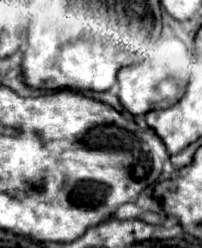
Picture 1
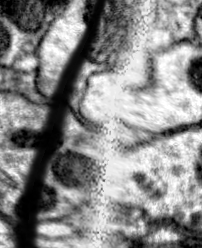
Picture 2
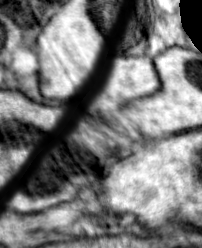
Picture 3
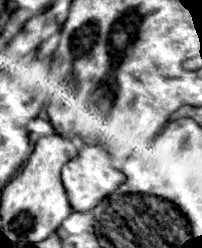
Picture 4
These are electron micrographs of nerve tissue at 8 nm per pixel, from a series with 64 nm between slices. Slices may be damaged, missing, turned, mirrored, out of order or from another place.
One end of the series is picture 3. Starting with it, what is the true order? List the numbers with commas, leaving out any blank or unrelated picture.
3, 2, 4, 1

